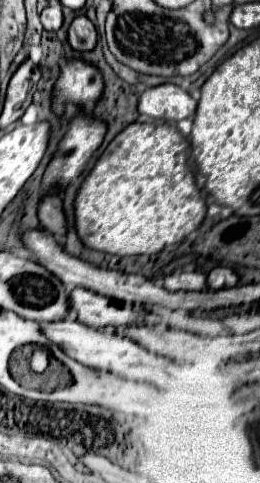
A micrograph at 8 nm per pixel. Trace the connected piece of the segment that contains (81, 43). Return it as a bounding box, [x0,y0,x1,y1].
[69,16,97,50]

